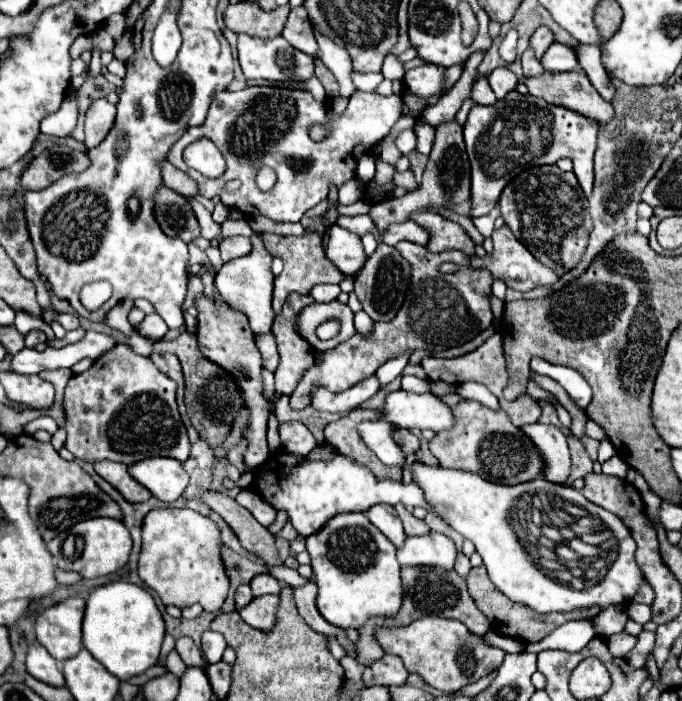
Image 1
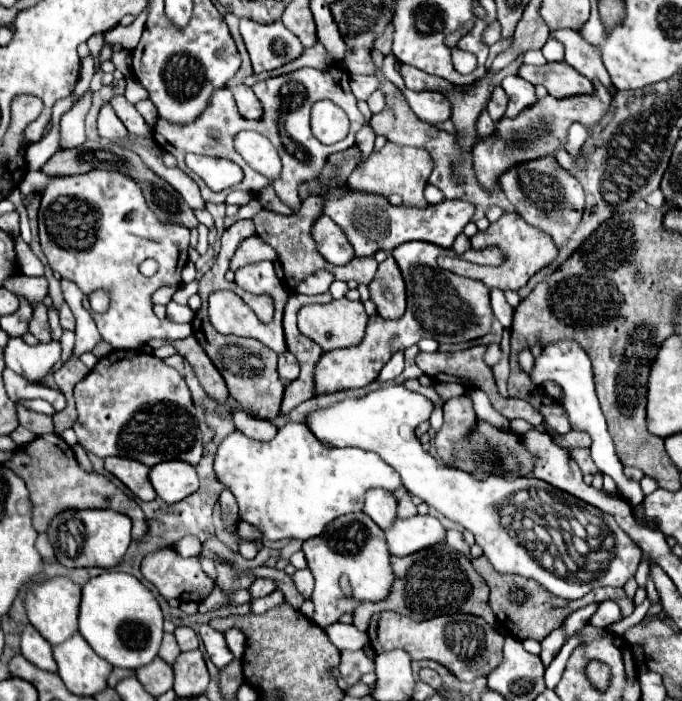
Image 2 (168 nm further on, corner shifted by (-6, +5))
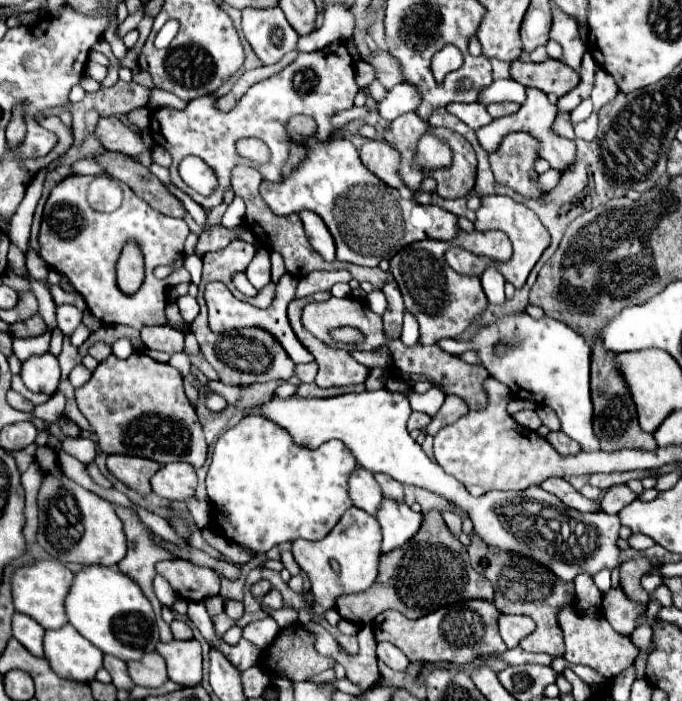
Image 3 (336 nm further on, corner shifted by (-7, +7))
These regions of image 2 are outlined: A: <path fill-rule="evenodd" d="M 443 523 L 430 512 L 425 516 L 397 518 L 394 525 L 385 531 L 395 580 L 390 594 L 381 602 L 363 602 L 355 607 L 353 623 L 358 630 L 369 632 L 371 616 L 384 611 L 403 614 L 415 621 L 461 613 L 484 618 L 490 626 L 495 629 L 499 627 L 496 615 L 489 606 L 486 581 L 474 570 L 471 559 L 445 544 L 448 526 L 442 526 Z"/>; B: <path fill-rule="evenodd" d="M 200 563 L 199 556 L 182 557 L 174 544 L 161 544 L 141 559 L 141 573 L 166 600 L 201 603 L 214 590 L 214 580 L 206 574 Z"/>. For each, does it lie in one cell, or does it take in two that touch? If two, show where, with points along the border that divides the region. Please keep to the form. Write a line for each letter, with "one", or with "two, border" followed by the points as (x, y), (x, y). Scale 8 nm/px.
A: two, border (444, 543), (439, 542), (414, 553), (391, 557)
B: one

